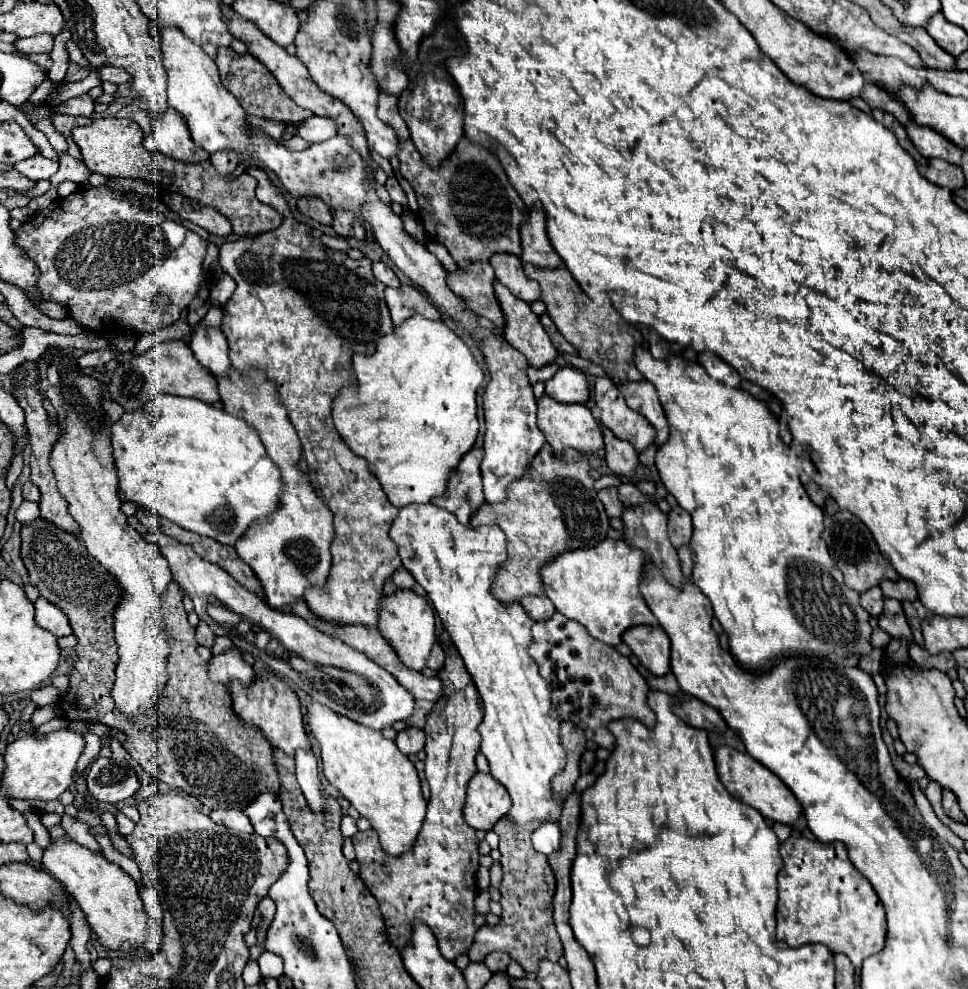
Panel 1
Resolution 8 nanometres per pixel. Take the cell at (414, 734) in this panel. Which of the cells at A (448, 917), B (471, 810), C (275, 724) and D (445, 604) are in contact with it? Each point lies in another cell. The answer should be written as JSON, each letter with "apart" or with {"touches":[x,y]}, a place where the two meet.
{"A":{"touches":[425,738]},"B":"apart","C":"apart","D":"apart"}

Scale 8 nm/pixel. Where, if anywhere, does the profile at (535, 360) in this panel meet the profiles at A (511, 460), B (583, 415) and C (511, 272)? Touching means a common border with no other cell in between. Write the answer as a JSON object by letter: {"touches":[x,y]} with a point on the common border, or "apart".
{"A":{"touches":[516,350]},"B":"apart","C":{"touches":[513,293]}}

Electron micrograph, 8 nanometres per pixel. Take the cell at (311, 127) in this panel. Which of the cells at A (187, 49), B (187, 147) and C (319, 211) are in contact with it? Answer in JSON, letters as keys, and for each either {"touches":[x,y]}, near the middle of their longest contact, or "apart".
{"A":{"touches":[323,140]},"B":"apart","C":"apart"}

